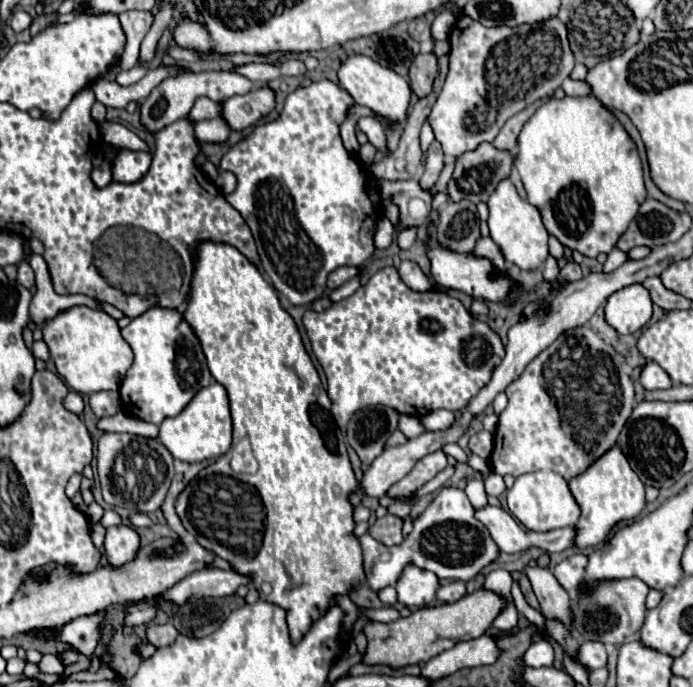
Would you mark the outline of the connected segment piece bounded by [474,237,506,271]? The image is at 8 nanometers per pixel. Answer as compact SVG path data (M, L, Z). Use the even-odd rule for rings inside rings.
M480 237L478 243L476 243L476 247L474 247L474 253L480 255L480 257L488 257L498 271L506 271L504 257L502 257L500 249L496 247L496 243L490 237Z

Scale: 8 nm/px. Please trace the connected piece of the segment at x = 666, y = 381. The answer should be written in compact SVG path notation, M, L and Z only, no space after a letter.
M648 361L646 369L640 375L640 385L644 389L670 389L674 381L668 377L668 373L664 373L664 369L660 369L660 365Z

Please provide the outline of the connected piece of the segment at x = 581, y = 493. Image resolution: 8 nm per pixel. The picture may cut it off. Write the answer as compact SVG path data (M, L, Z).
M614 445L612 449L608 449L608 453L604 453L604 457L598 457L592 465L588 465L588 469L580 473L580 477L574 477L570 481L570 491L582 509L582 515L576 523L576 529L578 529L576 545L578 547L590 547L590 545L602 543L608 531L618 521L634 519L646 505L644 483L632 471L628 459L624 457L618 445Z

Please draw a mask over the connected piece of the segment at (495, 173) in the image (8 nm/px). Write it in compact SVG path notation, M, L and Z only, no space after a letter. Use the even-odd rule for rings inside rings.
M492 143L478 145L474 151L468 151L468 153L458 157L454 177L448 181L448 195L452 201L468 199L472 203L480 203L480 201L486 203L488 197L496 191L496 185L504 177L510 177L512 167L514 167L514 155L512 153L496 149Z

